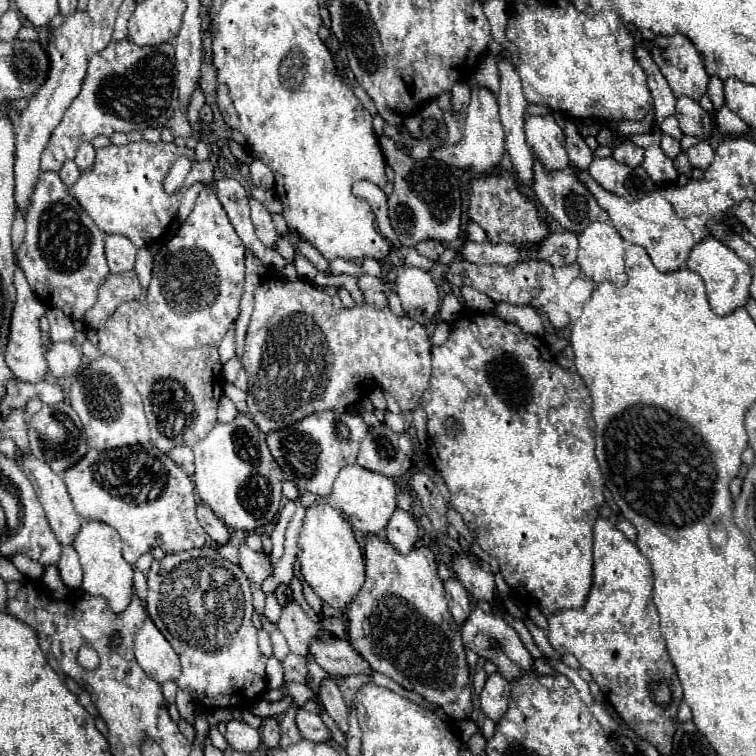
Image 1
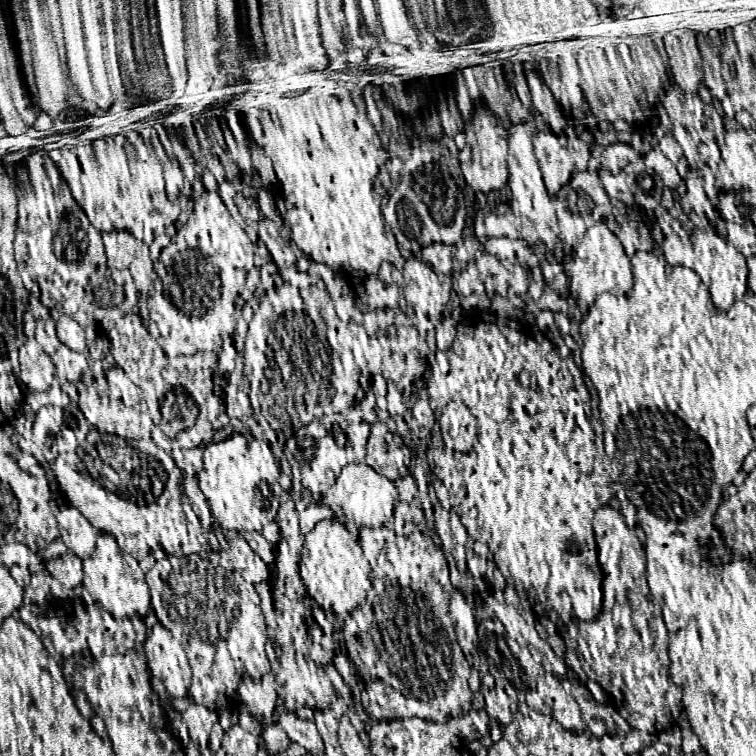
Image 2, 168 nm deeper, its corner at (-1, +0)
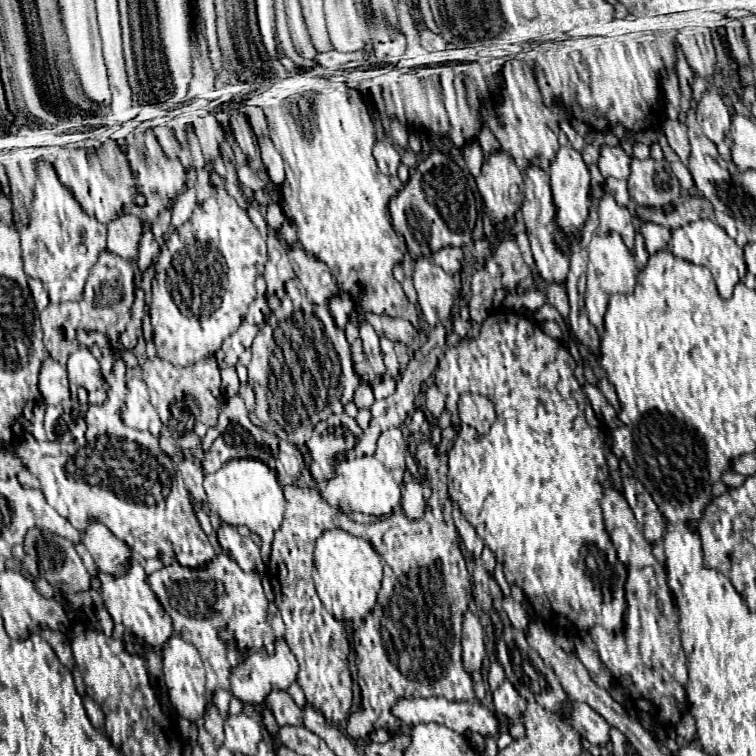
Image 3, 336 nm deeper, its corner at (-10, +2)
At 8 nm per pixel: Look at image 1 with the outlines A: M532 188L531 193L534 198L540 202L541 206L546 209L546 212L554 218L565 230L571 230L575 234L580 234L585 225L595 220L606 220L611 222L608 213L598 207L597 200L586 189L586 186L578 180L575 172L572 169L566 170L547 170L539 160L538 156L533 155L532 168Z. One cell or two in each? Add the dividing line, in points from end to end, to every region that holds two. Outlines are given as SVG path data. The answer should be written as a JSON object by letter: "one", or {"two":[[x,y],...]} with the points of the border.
{"A":"one"}

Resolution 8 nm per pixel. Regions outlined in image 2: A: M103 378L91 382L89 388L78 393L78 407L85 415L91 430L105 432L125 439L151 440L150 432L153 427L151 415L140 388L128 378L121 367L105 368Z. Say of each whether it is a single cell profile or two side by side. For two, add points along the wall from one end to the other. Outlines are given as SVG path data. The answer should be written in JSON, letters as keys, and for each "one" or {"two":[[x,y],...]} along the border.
{"A":"one"}

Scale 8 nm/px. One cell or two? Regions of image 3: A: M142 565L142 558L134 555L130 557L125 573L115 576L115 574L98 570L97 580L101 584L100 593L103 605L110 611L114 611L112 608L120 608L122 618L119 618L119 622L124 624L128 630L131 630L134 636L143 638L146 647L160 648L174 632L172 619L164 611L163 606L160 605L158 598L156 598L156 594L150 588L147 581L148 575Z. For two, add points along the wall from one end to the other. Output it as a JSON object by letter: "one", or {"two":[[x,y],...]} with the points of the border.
{"A":"one"}

